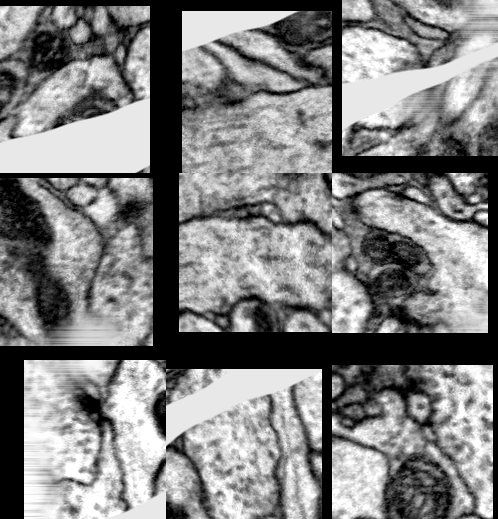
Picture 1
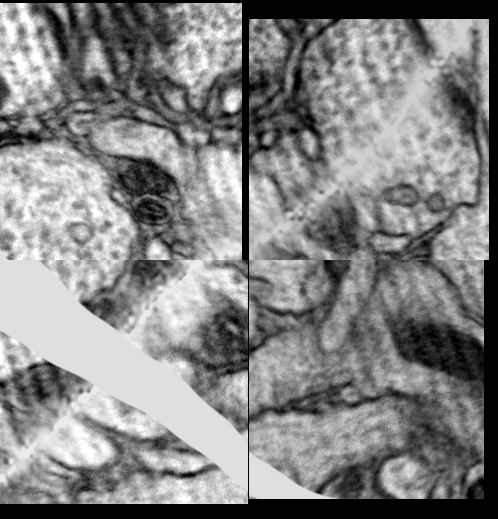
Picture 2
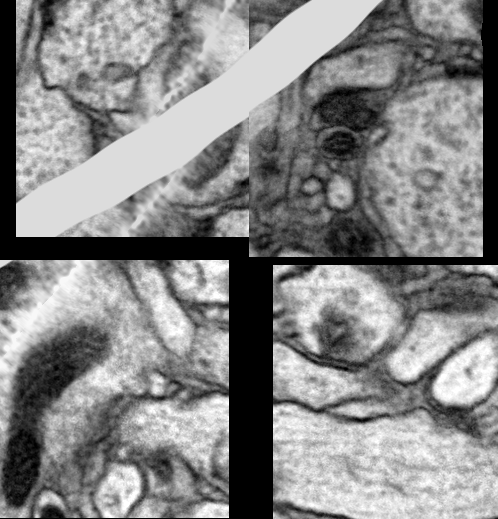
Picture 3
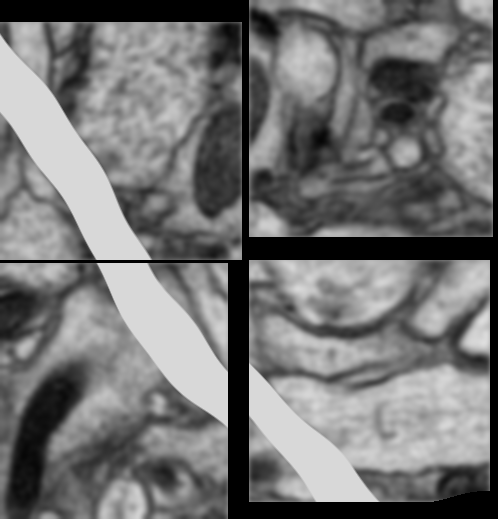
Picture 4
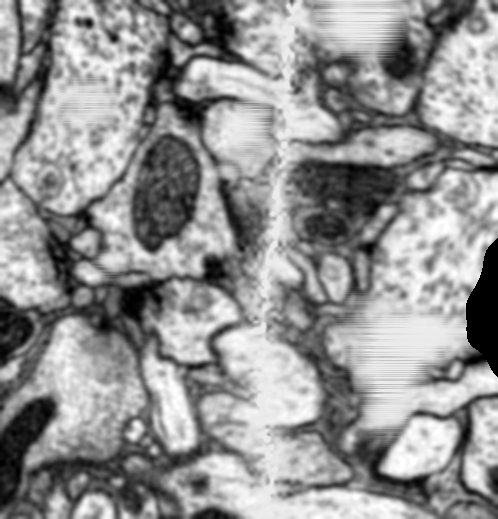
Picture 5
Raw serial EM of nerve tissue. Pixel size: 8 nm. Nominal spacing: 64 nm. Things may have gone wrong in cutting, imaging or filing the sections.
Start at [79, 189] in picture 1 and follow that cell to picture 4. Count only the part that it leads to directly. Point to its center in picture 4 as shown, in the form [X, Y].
[22, 348]

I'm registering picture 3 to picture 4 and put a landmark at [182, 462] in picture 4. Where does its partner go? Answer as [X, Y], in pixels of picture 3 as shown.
[175, 445]

